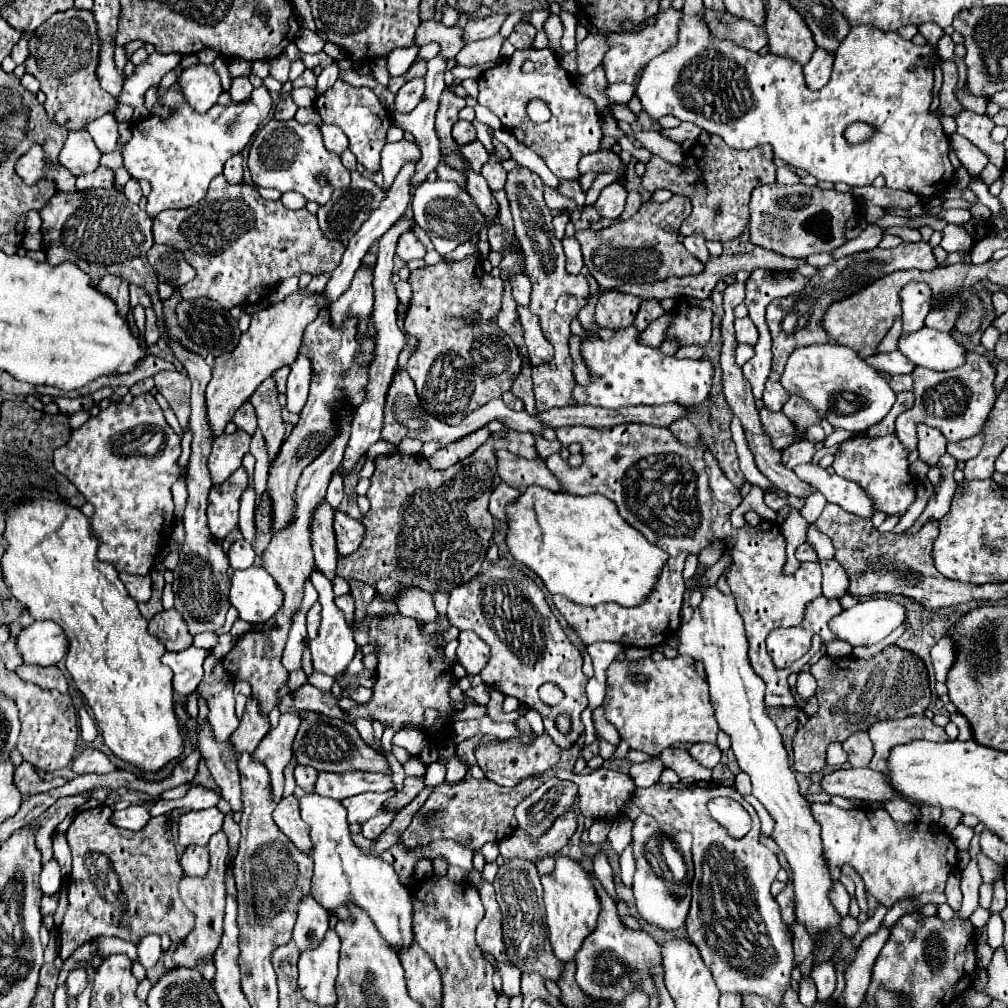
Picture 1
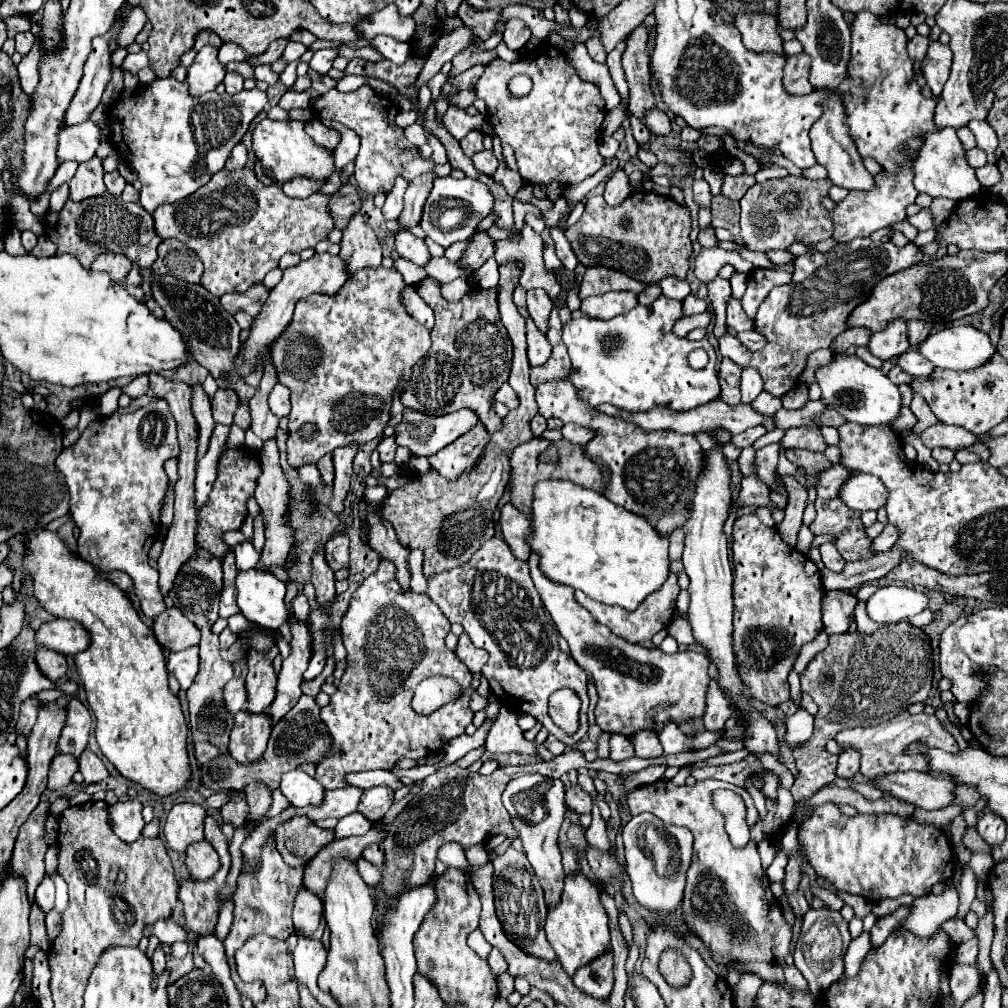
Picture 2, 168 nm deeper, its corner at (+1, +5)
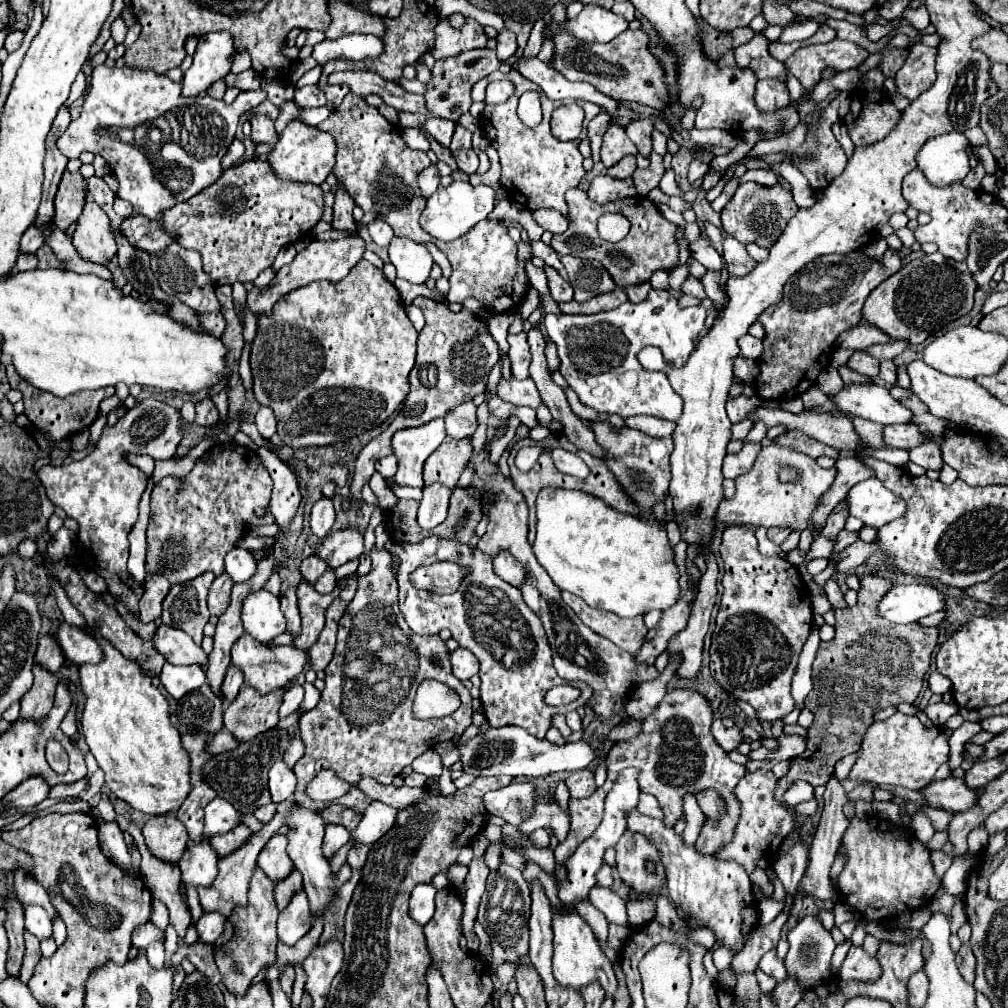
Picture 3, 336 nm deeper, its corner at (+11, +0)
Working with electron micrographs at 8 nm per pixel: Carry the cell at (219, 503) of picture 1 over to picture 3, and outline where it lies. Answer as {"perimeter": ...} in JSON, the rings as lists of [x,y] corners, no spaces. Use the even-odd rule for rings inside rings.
{"perimeter":[[[236,441],[214,445],[196,461],[194,469],[184,479],[166,477],[154,485],[152,515],[146,531],[148,539],[146,573],[164,571],[170,583],[184,583],[206,571],[214,575],[224,573],[224,557],[234,547],[234,543],[244,535],[246,523],[254,525],[274,523],[274,517],[270,513],[270,495],[272,495],[272,479],[252,449],[238,445]],[[256,507],[266,509],[266,513],[258,517]]]}

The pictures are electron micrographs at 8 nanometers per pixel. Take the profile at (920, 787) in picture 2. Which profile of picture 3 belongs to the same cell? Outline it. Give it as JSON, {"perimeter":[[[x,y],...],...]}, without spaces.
{"perimeter":[[[956,777],[932,781],[920,793],[930,807],[942,807],[942,809],[952,811],[952,813],[968,811],[978,799],[976,791],[968,789],[964,785],[964,779],[956,779]]]}

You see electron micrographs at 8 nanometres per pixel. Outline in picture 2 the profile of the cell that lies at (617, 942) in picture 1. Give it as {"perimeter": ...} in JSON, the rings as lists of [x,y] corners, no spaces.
{"perimeter":[[[604,954],[600,958],[596,958],[594,962],[590,962],[588,966],[580,968],[574,974],[574,984],[586,992],[592,998],[598,1000],[606,1000],[612,992],[614,986],[614,972],[612,972],[612,954]]]}

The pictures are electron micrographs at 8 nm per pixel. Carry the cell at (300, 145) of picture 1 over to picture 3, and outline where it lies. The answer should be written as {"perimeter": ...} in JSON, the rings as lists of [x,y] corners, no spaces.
{"perimeter":[[[254,115],[252,119],[250,119],[250,123],[252,123],[252,141],[258,145],[258,143],[272,143],[272,145],[276,145],[276,141],[280,139],[278,137],[278,133],[276,133],[276,129],[274,129],[274,123],[272,123],[272,119],[270,117],[266,117],[266,115]]]}

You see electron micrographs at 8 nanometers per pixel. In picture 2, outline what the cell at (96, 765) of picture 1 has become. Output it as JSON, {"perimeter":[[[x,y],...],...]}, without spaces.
{"perimeter":[[[56,754],[50,766],[50,774],[48,774],[48,790],[60,790],[64,786],[70,784],[74,772],[78,770],[78,760],[74,756],[62,756]]]}

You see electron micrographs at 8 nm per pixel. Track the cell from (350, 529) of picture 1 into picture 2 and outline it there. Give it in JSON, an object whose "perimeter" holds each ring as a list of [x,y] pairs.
{"perimeter":[[[338,532],[338,536],[332,536],[324,546],[326,564],[330,564],[332,570],[348,568],[348,536],[344,532]]]}

